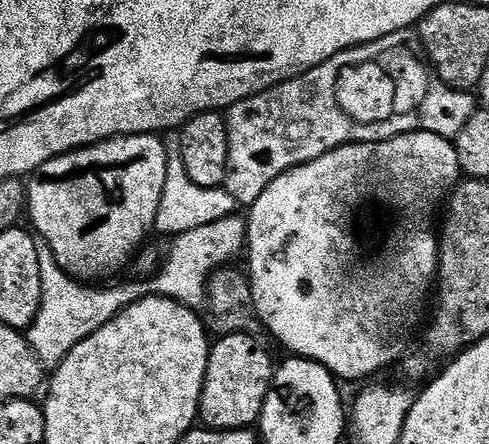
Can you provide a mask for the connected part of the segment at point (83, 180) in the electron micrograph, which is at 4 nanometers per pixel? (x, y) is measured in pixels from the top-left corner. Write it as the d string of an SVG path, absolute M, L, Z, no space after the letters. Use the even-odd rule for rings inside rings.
M149 133L146 135L116 135L113 139L103 139L101 143L93 143L90 147L79 147L77 151L68 151L65 155L54 157L46 161L37 171L31 172L26 179L26 215L32 218L31 226L35 234L45 239L56 258L56 264L67 275L77 281L96 281L103 275L112 275L120 271L128 263L128 258L140 247L140 242L147 237L155 225L155 217L158 213L159 201L162 200L162 189L166 184L168 151L165 140L159 134Z

